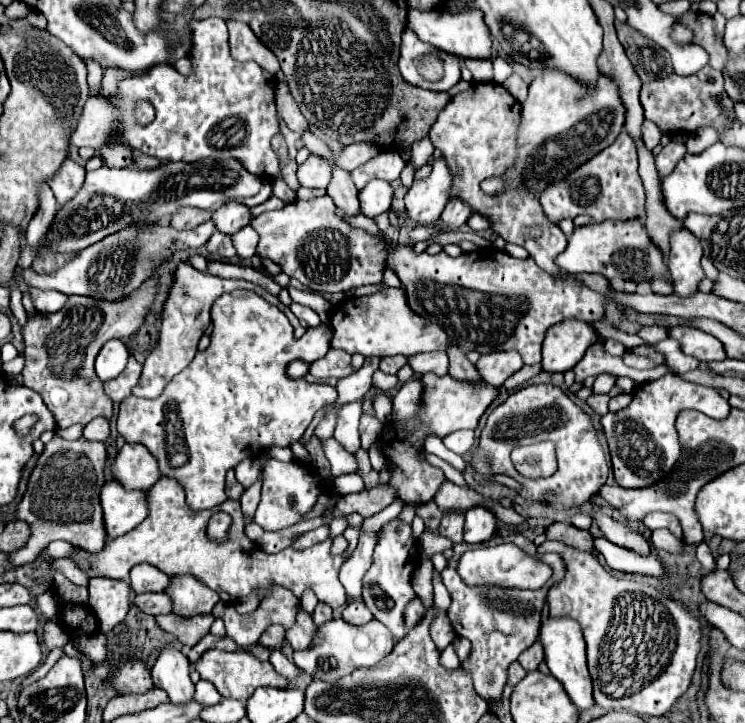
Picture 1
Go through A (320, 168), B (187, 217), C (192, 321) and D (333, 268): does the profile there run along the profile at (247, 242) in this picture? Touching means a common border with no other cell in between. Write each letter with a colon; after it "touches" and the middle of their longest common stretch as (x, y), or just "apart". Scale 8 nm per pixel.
A: apart
B: apart
C: apart
D: touches (257, 234)

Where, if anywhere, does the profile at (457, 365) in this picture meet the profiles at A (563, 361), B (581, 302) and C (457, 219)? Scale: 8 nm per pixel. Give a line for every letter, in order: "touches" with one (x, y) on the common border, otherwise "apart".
A: apart
B: touches (457, 346)
C: apart

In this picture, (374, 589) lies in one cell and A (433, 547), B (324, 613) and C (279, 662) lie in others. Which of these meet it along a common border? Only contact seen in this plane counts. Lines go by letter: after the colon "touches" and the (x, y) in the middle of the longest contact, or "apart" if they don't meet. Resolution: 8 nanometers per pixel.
A: touches (417, 549)
B: apart
C: apart

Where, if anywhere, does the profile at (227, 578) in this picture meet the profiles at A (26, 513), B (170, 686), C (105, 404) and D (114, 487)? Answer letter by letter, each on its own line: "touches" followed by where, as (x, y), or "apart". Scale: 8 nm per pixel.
A: touches (93, 553)
B: apart
C: apart
D: touches (138, 524)

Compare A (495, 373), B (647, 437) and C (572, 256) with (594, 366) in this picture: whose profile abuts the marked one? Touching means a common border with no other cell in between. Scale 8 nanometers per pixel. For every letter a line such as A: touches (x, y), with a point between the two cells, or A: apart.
A: apart
B: touches (654, 379)
C: apart

